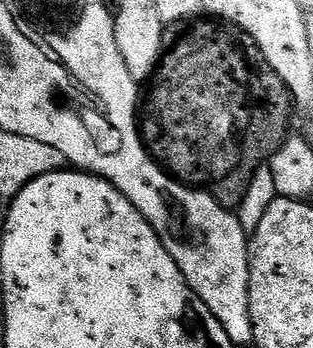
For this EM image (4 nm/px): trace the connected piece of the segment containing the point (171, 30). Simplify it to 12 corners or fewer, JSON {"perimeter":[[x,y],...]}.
{"perimeter":[[169,24],[142,144],[217,200],[266,151],[240,27]]}

